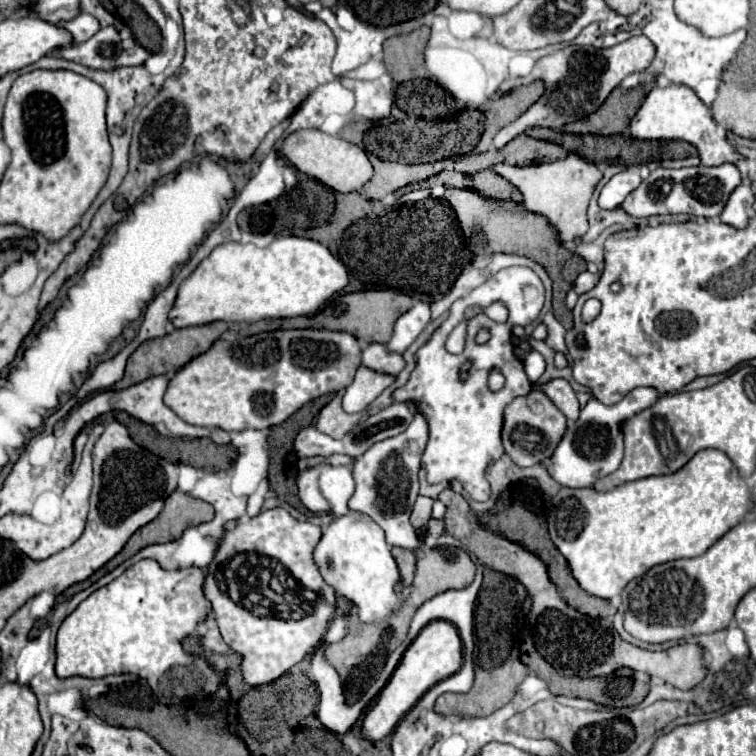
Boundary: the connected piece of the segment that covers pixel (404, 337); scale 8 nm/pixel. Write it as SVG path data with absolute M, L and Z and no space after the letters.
M417 302L411 310L401 314L395 322L393 338L387 342L387 348L393 352L405 352L409 344L423 332L431 320L431 308L427 302Z

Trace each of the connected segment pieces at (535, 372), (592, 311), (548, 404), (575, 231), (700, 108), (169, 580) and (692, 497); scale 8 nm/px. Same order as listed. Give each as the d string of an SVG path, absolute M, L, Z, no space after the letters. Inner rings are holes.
M531 350L531 352L527 354L527 358L523 360L523 364L525 364L525 372L527 372L527 376L529 376L531 382L537 382L539 376L545 372L545 360L543 360L543 356L541 356L539 352L535 352L535 350Z
M588 299L582 308L582 319L585 323L591 322L599 314L601 303L597 299Z
M531 390L527 396L515 398L505 410L503 446L517 466L539 466L553 456L557 444L565 436L565 430L567 418L561 410L543 392Z
M571 152L563 160L555 160L549 164L533 164L533 166L511 166L511 164L495 164L493 172L507 178L513 186L517 186L523 194L523 204L527 210L543 214L557 228L563 244L573 242L577 236L589 230L587 206L597 182L603 178L603 172L587 162L581 154Z
M671 84L665 88L653 88L635 118L631 120L631 136L639 140L685 140L697 146L699 158L707 166L721 166L725 162L739 162L745 156L737 154L737 150L729 144L725 136L717 132L717 124L711 116L711 110L697 98L697 94L683 84Z
M139 560L131 568L127 568L119 578L95 590L89 598L85 598L73 614L69 614L59 632L57 632L57 676L87 676L87 678L103 678L109 674L137 674L147 678L153 694L163 704L175 704L187 698L197 698L199 694L215 694L221 686L221 678L215 674L211 664L197 654L191 654L183 648L183 640L189 638L195 628L209 616L211 606L203 594L203 582L207 576L207 568L179 568L179 570L163 570L157 560ZM167 676L167 684L161 680Z
M705 448L705 450L699 450L681 470L673 472L673 474L663 474L663 476L649 476L649 478L643 478L643 480L635 480L635 482L627 482L627 484L621 484L613 490L595 490L593 486L589 488L561 488L557 492L557 496L551 500L551 508L549 508L549 516L547 516L547 524L549 524L549 534L551 534L551 540L555 542L555 546L559 548L559 552L567 558L569 566L571 566L571 572L575 576L575 580L579 582L579 586L593 594L593 596L599 596L599 598L615 598L623 592L623 588L637 576L645 574L649 568L657 566L657 564L663 564L663 562L669 562L669 560L677 560L677 558L695 558L695 556L701 556L707 548L711 548L723 534L727 534L733 526L737 526L745 514L749 512L749 506L751 506L751 490L749 486L745 484L745 480L741 478L737 466L731 462L731 458L723 452L723 450L717 450L717 448Z

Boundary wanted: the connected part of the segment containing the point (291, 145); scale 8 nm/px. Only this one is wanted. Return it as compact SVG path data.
M297 130L289 134L283 142L283 154L291 160L291 164L303 172L309 174L329 188L345 194L353 190L361 190L363 184L367 184L373 176L373 166L367 158L367 152L339 136L329 136L321 130Z

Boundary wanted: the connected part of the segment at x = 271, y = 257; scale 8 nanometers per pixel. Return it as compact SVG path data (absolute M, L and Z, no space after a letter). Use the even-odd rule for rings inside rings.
M241 231L241 240L229 240L224 242L221 246L217 246L179 286L179 292L177 292L177 298L175 298L175 304L173 304L173 310L169 312L169 318L171 322L175 324L175 328L187 328L187 326L201 326L201 324L209 324L209 322L215 322L215 320L225 320L225 322L257 322L257 320L265 320L265 318L291 318L291 316L311 316L311 314L317 313L322 306L339 290L343 290L349 282L349 274L347 274L347 268L337 260L333 258L333 254L329 252L327 246L323 246L321 242L317 240L311 240L311 238L305 238L301 236L272 236L265 238L263 233Z

